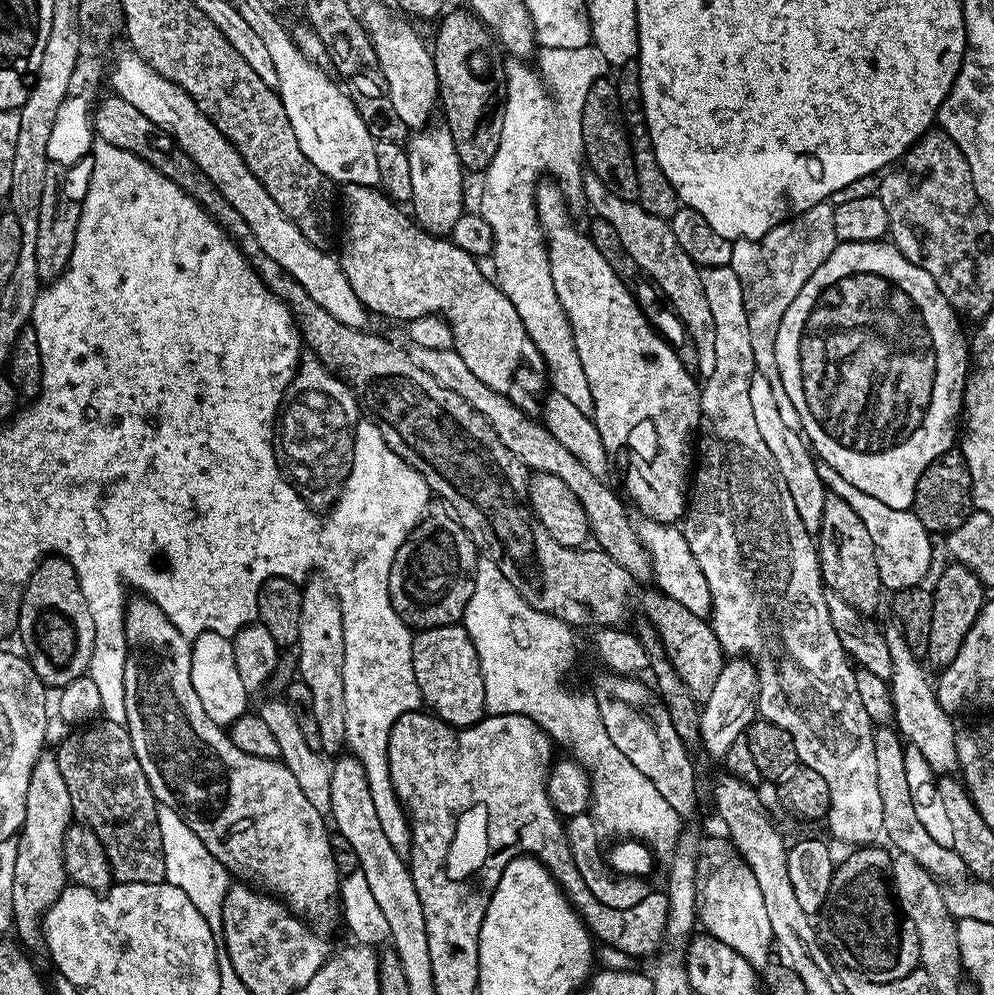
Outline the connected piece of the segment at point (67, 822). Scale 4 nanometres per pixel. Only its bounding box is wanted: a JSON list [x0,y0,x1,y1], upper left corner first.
[12,755,73,949]

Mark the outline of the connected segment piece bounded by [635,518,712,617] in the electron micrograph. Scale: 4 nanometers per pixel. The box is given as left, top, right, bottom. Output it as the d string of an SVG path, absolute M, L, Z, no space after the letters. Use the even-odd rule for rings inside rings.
M641 519L635 525L637 537L644 544L652 559L654 584L664 595L674 598L674 602L682 602L690 614L707 617L712 611L712 595L710 586L706 586L706 578L694 558L690 554L690 546L686 542L683 531L670 524L659 524L657 520Z

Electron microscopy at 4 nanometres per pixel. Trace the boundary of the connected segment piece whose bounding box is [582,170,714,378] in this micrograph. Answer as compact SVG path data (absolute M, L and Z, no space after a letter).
M591 170L583 173L582 196L585 201L588 199L589 206L596 211L593 213L599 219L610 222L610 226L618 230L618 238L622 238L626 254L638 262L641 273L660 289L672 311L684 323L688 336L698 350L699 375L707 378L714 374L714 314L710 314L706 293L702 291L701 269L688 257L686 250L678 246L678 238L674 238L671 223L654 214L646 214L646 210L642 210L635 200L623 200L618 198L618 194L610 194L610 190L602 186Z

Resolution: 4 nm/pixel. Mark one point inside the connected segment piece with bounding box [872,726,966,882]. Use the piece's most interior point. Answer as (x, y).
(902, 825)

